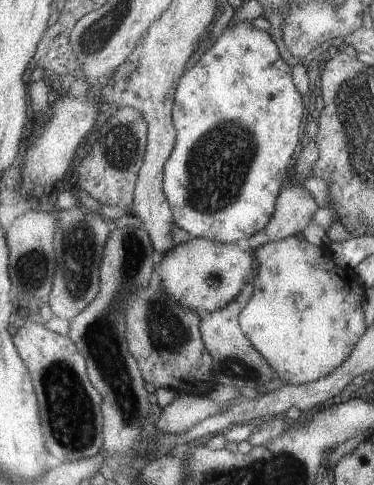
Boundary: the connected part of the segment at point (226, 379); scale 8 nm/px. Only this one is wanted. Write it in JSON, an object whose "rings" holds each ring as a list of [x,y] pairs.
{"rings":[[[253,280],[245,284],[240,295],[220,310],[207,313],[202,319],[201,331],[205,345],[214,359],[214,376],[219,385],[234,385],[237,388],[250,387],[259,390],[277,376],[272,365],[262,356],[252,341],[245,335],[240,324],[240,315],[254,296]]]}

